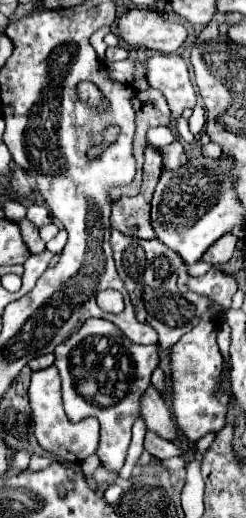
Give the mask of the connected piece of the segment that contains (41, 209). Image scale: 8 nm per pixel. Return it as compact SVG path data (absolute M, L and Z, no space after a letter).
M30 204L28 206L28 220L32 220L40 228L40 226L52 222L52 216L44 204Z

